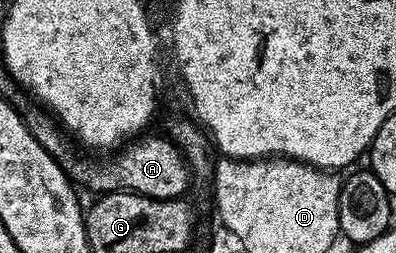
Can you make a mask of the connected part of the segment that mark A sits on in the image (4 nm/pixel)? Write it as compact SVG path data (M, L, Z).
M33 107L21 109L28 130L36 138L36 142L40 142L40 146L44 146L44 150L54 156L54 160L66 171L75 185L83 184L84 187L91 188L94 194L134 192L160 200L176 200L187 195L186 187L189 186L190 180L192 181L190 166L174 141L165 135L143 135L127 143L117 154L111 155L114 156L111 160L81 160L78 157L79 149L72 143L71 137L54 123L41 107Z

